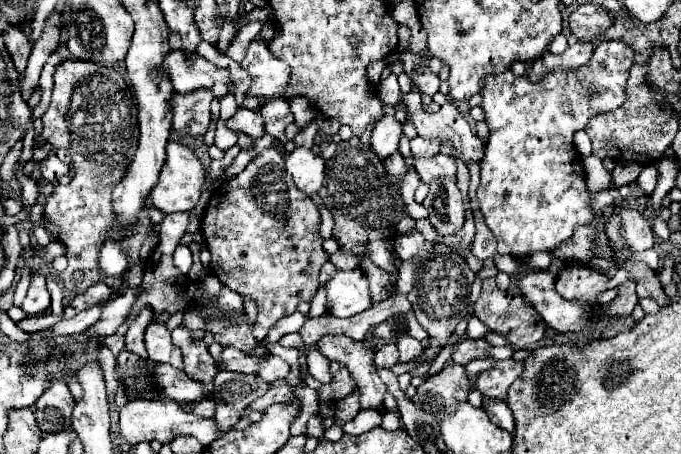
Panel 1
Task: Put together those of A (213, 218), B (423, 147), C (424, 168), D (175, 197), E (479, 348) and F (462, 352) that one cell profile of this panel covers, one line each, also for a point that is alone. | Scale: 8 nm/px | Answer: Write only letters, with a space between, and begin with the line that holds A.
A
B
C
D
E F

